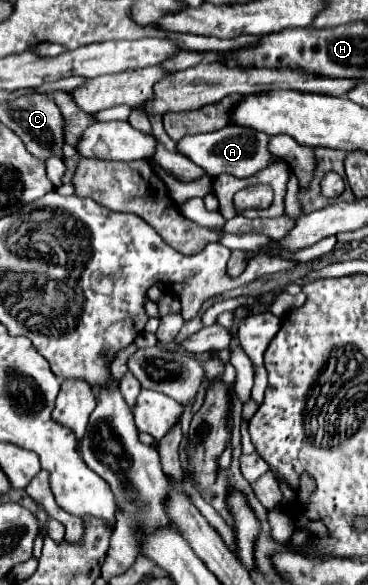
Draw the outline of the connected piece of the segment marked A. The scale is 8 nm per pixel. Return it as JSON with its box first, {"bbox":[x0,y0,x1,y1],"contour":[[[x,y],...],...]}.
{"bbox":[177,124,273,178],"contour":[[[229,124],[223,130],[209,132],[209,134],[195,134],[181,138],[177,142],[177,148],[183,156],[193,160],[197,166],[201,166],[209,176],[219,174],[231,174],[237,178],[249,178],[251,174],[257,174],[259,170],[267,168],[273,160],[273,154],[269,152],[269,136],[263,132],[257,132],[247,126]]]}

